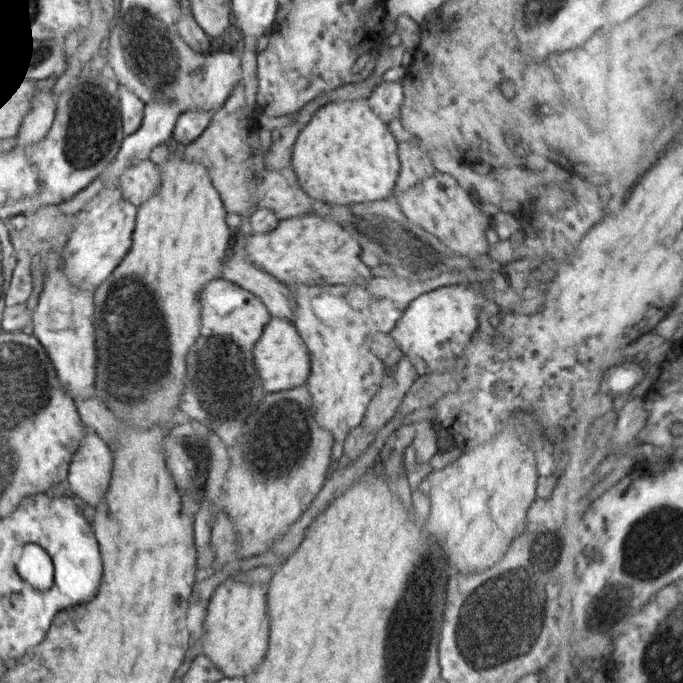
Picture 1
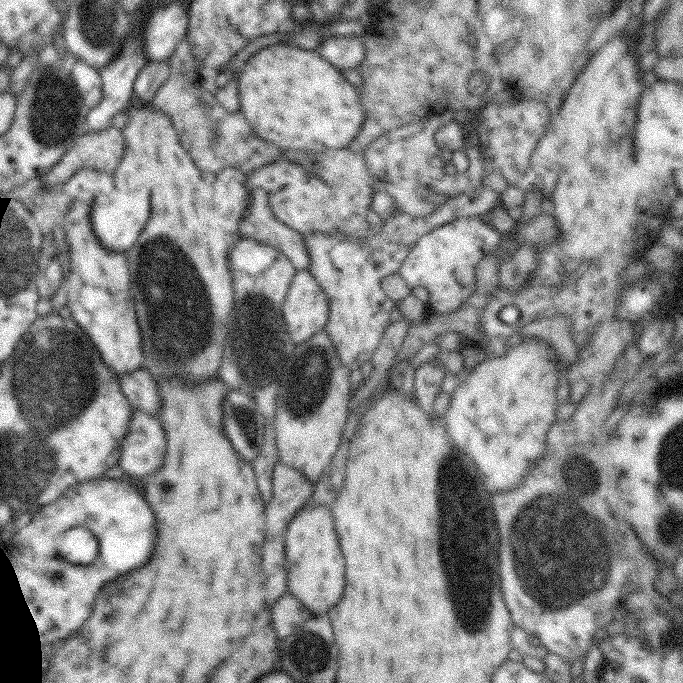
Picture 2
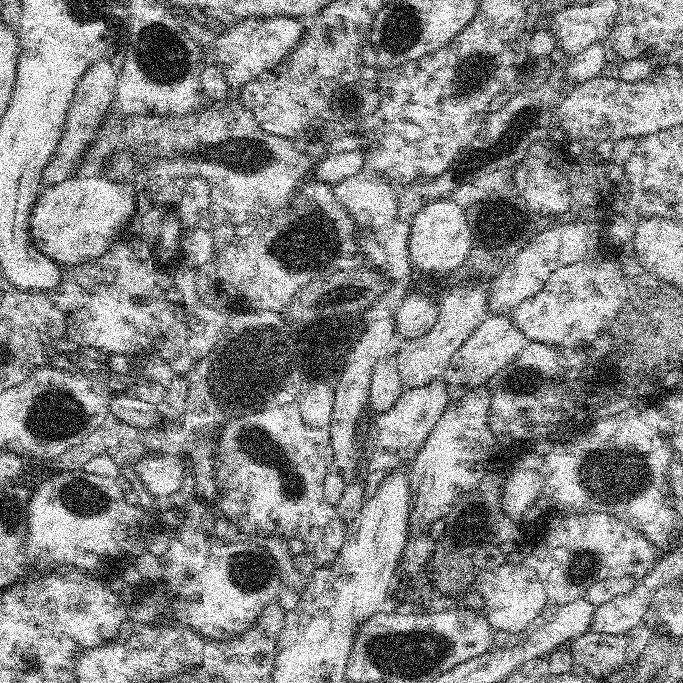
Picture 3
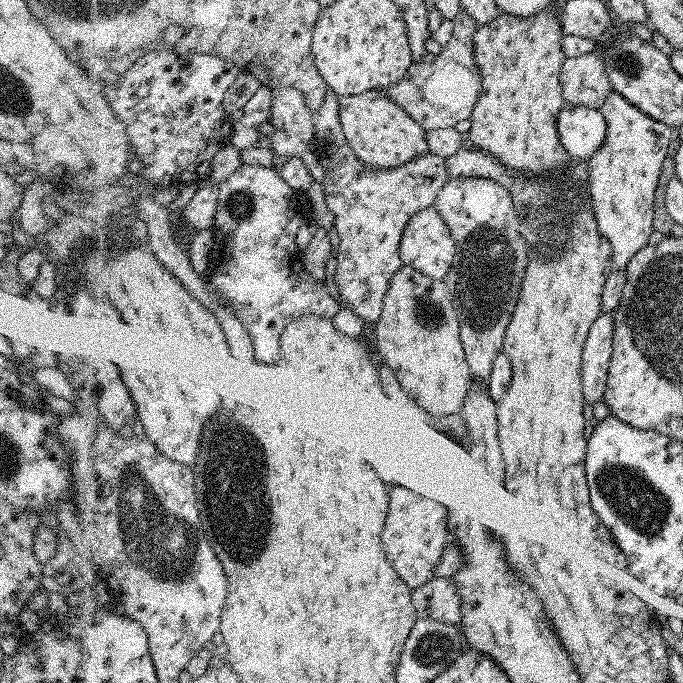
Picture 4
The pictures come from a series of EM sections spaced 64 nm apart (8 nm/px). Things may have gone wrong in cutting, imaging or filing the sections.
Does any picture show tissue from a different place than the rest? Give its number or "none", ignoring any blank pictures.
3

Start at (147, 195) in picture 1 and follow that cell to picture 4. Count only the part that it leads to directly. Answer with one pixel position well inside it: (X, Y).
(584, 83)

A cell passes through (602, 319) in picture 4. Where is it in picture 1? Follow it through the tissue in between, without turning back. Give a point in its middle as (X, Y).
(91, 473)

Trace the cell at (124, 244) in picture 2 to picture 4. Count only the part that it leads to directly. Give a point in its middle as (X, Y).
(581, 131)

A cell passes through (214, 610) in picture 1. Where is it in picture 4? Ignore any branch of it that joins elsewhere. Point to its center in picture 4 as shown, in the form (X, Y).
(414, 536)

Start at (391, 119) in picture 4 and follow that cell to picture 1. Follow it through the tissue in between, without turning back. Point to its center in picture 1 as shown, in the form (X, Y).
(308, 250)

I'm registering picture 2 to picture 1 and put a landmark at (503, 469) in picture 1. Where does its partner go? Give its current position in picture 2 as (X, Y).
(516, 391)

